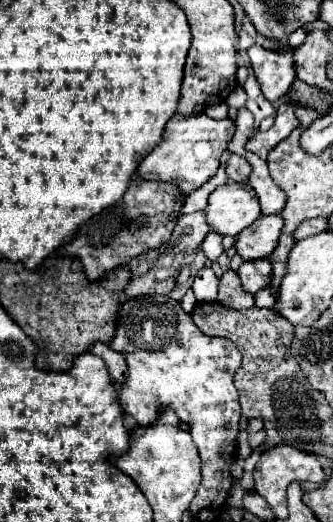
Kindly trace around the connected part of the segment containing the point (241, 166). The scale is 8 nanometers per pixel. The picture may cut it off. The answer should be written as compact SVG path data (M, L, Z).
M231 155L229 161L227 161L227 175L229 175L231 181L243 183L243 181L247 181L247 177L251 175L251 165L247 163L245 157Z

